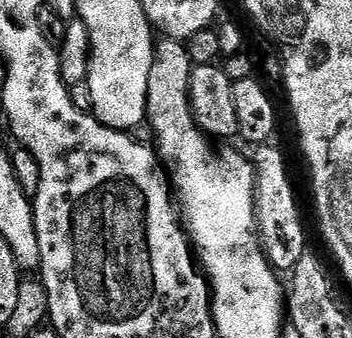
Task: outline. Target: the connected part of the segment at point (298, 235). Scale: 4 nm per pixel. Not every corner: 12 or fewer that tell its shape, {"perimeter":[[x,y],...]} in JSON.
{"perimeter":[[253,150],[254,217],[275,270],[308,252],[286,157]]}

